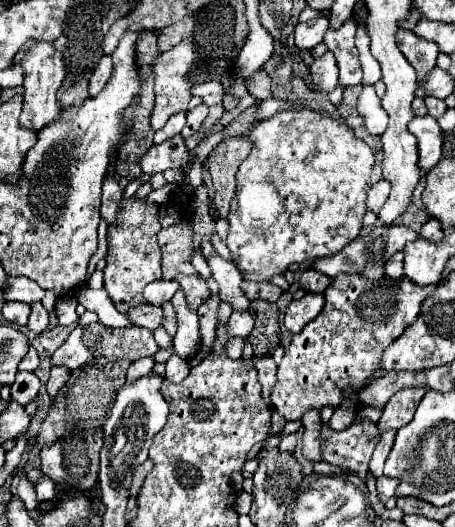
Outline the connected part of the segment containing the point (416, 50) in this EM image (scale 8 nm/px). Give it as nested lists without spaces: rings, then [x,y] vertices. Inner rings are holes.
[[[399,29],[395,39],[397,39],[397,45],[399,45],[401,53],[405,55],[405,59],[417,71],[417,83],[421,85],[425,81],[425,77],[431,73],[431,69],[435,67],[435,61],[439,55],[437,43],[421,39],[413,31],[407,31],[407,29]]]

